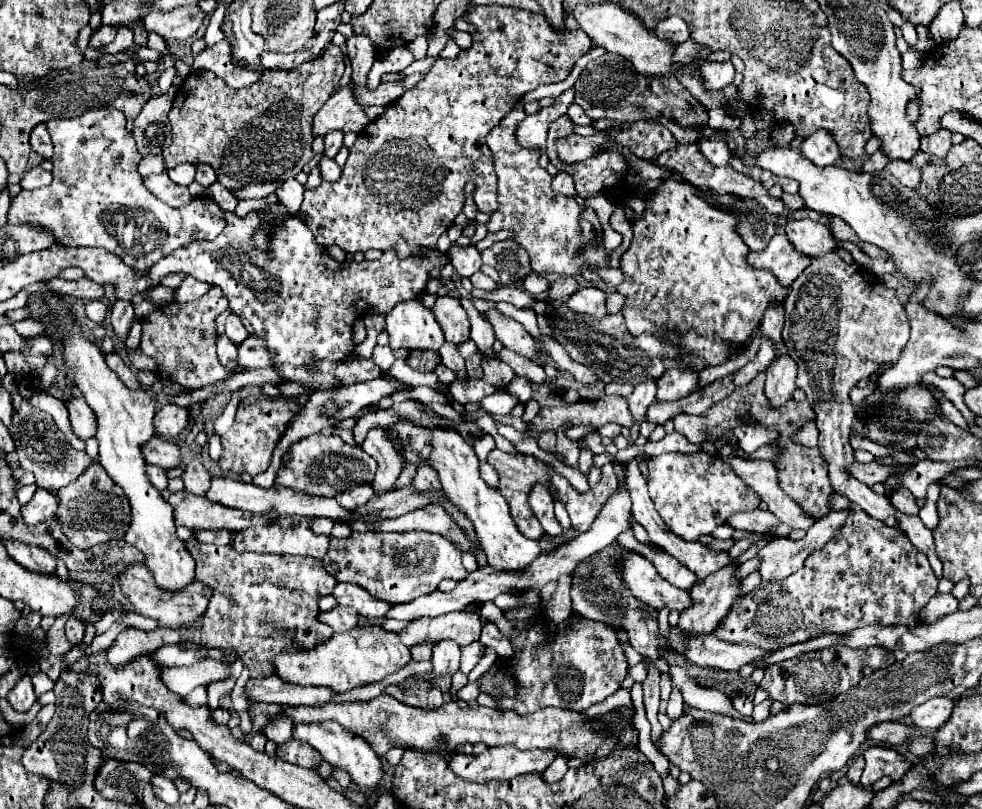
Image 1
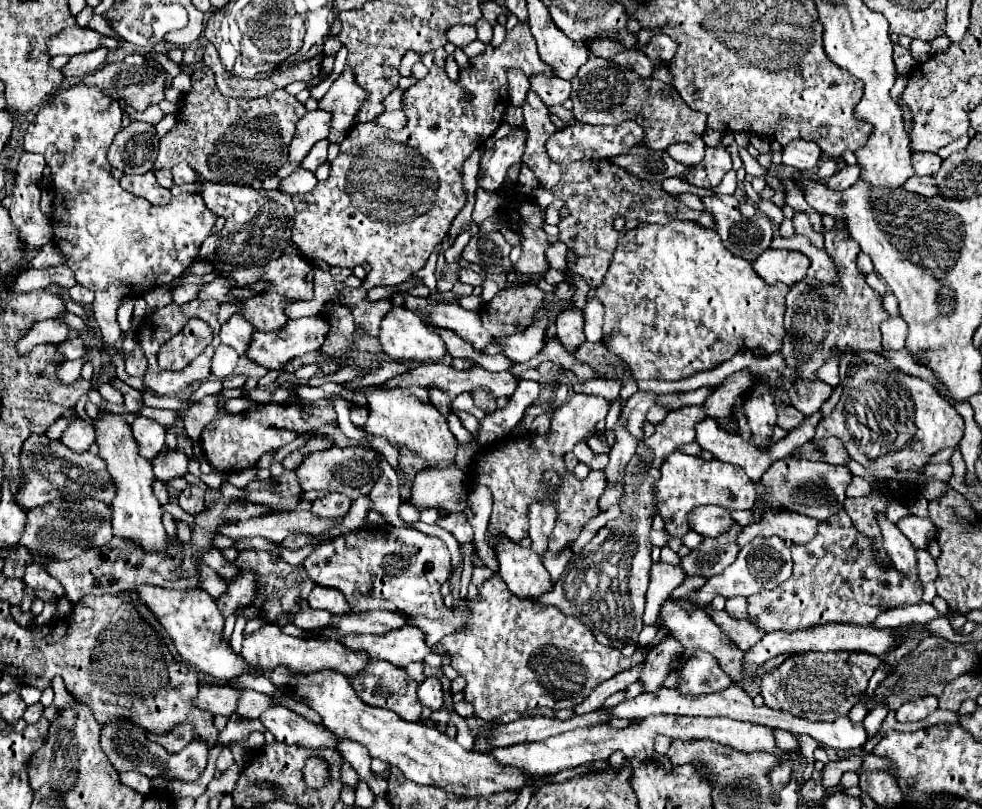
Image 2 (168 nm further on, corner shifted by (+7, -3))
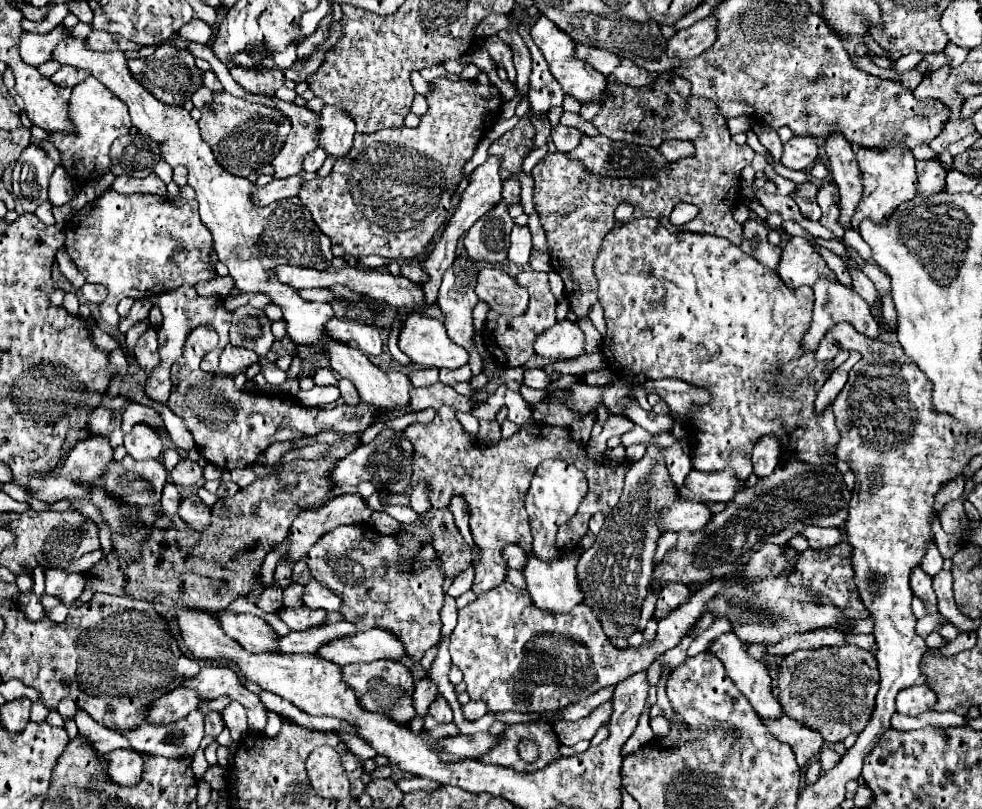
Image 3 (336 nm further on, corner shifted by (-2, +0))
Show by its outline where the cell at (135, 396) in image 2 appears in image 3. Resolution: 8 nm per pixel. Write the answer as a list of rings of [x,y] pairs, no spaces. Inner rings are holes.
[[[131,403],[123,411],[123,425],[121,425],[123,427],[123,433],[129,433],[135,423],[147,423],[151,427],[163,427],[161,415],[153,407],[141,405],[141,403]]]

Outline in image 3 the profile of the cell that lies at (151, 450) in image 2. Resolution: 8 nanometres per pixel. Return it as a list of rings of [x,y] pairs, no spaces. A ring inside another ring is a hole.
[[[137,423],[129,435],[125,435],[125,449],[127,453],[141,461],[141,459],[159,459],[163,453],[163,439],[161,431],[143,423]]]

